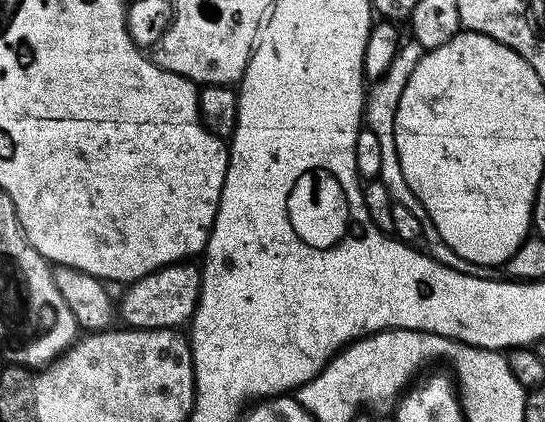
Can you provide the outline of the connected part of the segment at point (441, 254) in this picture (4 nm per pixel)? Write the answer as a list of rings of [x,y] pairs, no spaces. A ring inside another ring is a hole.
[[[408,40],[408,43],[405,41],[399,47],[396,55],[390,61],[390,66],[386,68],[385,74],[367,87],[363,121],[366,123],[367,130],[374,132],[374,136],[378,136],[382,148],[382,168],[379,181],[386,184],[395,205],[407,208],[411,214],[418,216],[418,224],[422,224],[420,236],[427,253],[431,254],[436,261],[446,264],[446,268],[454,268],[454,272],[466,272],[470,276],[481,276],[481,266],[458,256],[458,252],[454,252],[454,248],[450,248],[450,244],[446,244],[442,240],[442,236],[438,236],[438,228],[434,228],[426,208],[422,208],[422,200],[418,200],[418,196],[414,196],[414,192],[410,192],[410,184],[406,184],[406,180],[402,176],[402,164],[398,160],[398,152],[394,144],[394,116],[398,116],[398,100],[402,100],[402,91],[406,89],[406,80],[410,80],[410,72],[414,72],[414,64],[418,64],[418,60],[424,55],[424,52],[414,40]]]

